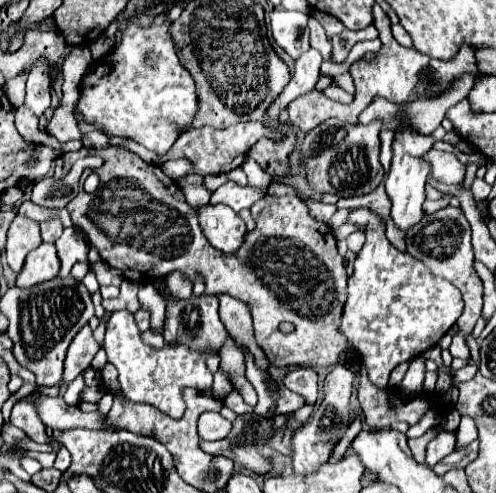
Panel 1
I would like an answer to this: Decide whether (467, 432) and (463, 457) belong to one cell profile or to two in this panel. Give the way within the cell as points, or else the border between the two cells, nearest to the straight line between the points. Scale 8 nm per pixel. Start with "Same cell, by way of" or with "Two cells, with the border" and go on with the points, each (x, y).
Two cells, with the border (455, 450), (459, 451), (459, 449), (467, 447), (469, 443), (478, 440)

